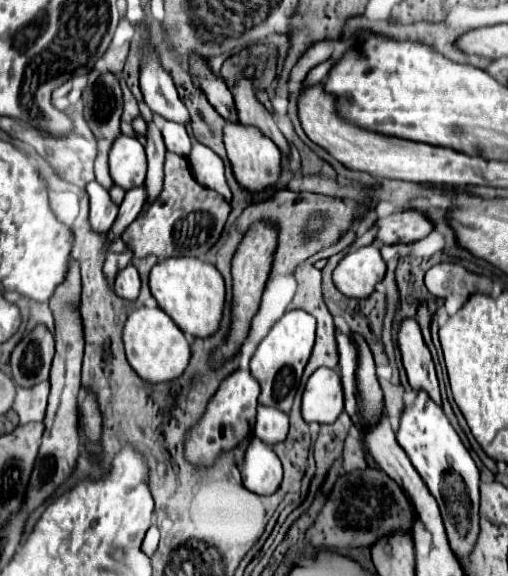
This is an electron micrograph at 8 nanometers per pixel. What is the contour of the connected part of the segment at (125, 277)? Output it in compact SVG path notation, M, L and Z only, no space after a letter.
M133 264L123 268L123 272L119 272L115 276L115 282L113 282L113 290L121 298L127 298L127 300L135 300L139 296L139 286L141 286L139 272L137 272L137 268Z

